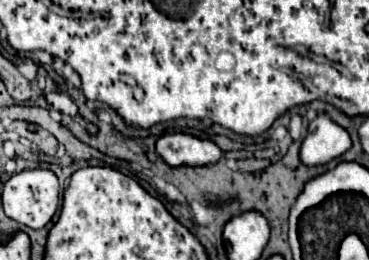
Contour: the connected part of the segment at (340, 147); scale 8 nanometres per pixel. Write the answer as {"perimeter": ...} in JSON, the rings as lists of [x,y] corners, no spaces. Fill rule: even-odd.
{"perimeter":[[[316,115],[308,125],[308,135],[302,141],[300,159],[306,165],[328,163],[334,157],[340,157],[352,147],[350,133],[334,123],[328,115]]]}

